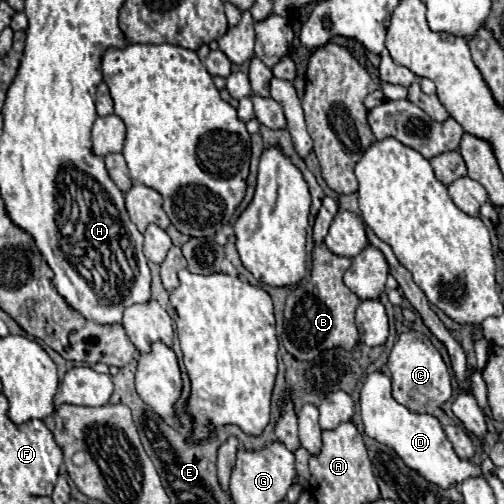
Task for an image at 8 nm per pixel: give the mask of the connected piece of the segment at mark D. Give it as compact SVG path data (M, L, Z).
M372 372L366 376L360 390L360 410L364 420L364 432L370 438L392 448L404 460L404 464L408 464L410 468L416 468L416 472L420 472L426 480L440 484L440 488L448 488L448 484L460 484L462 480L470 476L482 476L476 464L468 460L460 460L454 454L452 444L444 436L444 430L434 416L414 414L392 398L388 374Z

